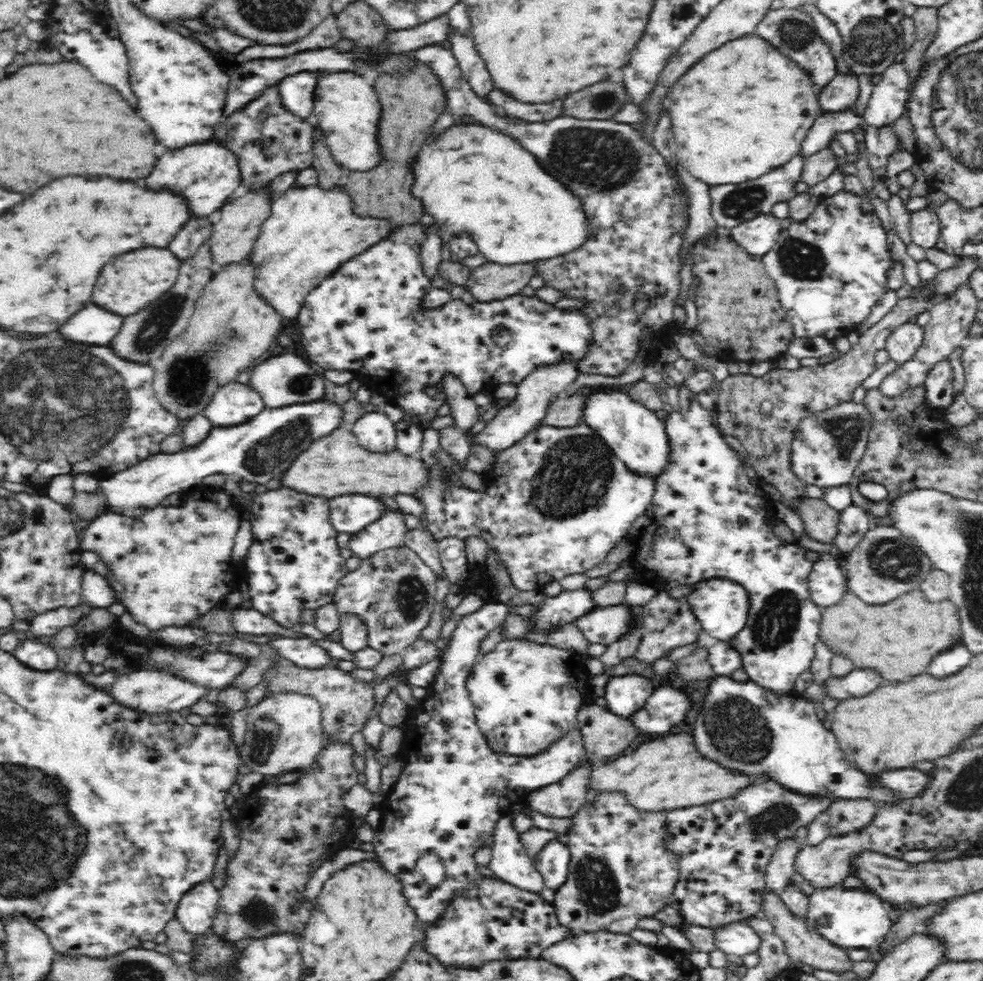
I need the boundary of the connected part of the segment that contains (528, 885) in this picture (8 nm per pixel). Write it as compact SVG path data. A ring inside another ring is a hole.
M511 811L502 814L494 825L491 847L488 867L500 880L535 893L544 888L541 874L528 856L520 833L514 829L514 813Z

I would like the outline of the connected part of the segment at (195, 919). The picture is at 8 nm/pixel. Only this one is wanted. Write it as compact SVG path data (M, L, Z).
M204 879L184 892L175 917L185 931L193 936L209 933L220 898L220 890L212 884L212 879Z

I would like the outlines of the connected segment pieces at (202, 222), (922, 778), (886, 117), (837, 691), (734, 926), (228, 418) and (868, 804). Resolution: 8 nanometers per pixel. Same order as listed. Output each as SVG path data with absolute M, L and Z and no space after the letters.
M191 216L186 220L186 224L182 225L178 238L174 236L174 240L170 242L170 250L178 256L178 258L190 258L198 252L198 248L205 244L212 234L213 224L206 217L198 217L196 220Z
M894 769L874 777L878 778L880 785L896 789L902 798L910 799L926 788L930 775L918 769Z
M892 63L881 74L882 80L873 86L866 102L864 119L876 129L894 125L905 111L910 77L902 63Z
M852 670L844 678L830 678L826 682L826 693L831 698L842 700L848 697L863 697L886 684L878 670Z
M746 921L734 922L717 931L716 948L735 956L756 954L762 944L762 938Z
M230 382L216 390L212 402L204 410L204 415L210 418L215 428L236 426L249 421L266 407L262 395L250 384Z
M833 801L828 808L831 835L859 833L875 819L878 809L873 801Z

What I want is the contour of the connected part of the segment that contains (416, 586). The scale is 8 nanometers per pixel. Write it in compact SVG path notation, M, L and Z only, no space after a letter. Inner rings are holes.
M406 545L375 552L369 558L362 559L360 568L350 570L338 579L332 595L332 603L340 615L358 617L367 630L367 646L377 650L384 658L403 656L405 650L418 640L420 632L429 624L429 617L436 608L437 574L424 563L415 550Z

